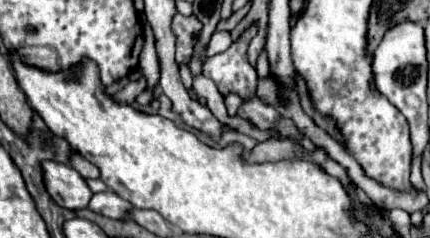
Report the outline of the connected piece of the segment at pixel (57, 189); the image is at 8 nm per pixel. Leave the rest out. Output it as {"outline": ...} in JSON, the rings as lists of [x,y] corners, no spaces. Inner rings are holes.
{"outline":[[[43,161],[41,167],[45,173],[45,187],[57,205],[71,211],[79,211],[89,205],[93,191],[71,165]]]}

